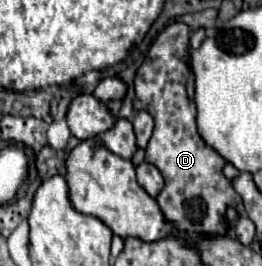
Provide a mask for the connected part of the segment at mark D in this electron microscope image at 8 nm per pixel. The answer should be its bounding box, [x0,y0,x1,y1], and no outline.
[133,22,241,234]

